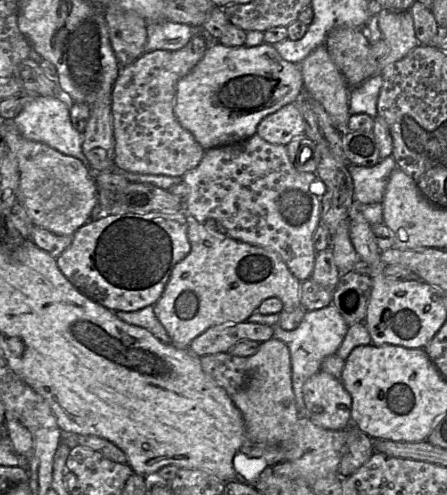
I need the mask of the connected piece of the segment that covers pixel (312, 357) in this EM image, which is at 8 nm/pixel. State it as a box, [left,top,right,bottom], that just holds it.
[246,305,349,418]

